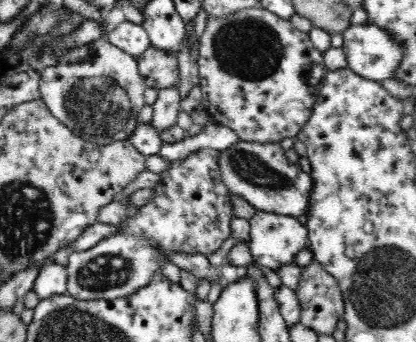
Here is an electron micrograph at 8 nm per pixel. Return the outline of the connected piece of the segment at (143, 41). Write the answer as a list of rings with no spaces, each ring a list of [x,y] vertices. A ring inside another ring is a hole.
[[[130,21],[118,24],[108,34],[108,41],[135,57],[145,52],[151,46],[146,29],[141,24]]]

